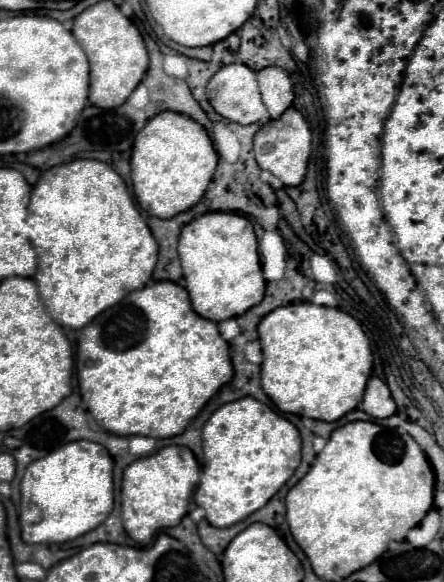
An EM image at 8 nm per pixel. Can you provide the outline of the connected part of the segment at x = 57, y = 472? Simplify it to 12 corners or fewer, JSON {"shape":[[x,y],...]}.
{"shape":[[90,440],[20,482],[26,544],[62,544],[114,508],[112,456]]}

